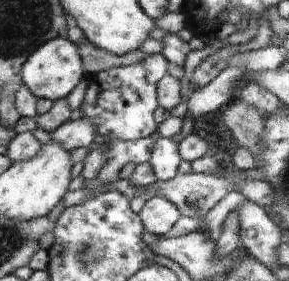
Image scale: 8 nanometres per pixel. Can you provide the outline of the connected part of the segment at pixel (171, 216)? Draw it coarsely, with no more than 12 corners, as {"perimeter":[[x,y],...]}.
{"perimeter":[[167,199],[146,201],[138,217],[144,229],[162,238],[179,220]]}

